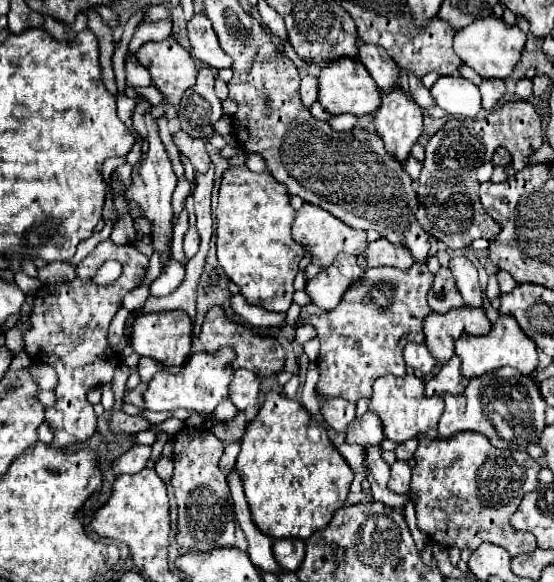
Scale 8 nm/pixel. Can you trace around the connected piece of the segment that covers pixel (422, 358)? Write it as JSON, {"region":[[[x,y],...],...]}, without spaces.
{"region":[[[407,343],[403,355],[405,355],[405,363],[409,367],[413,367],[417,373],[429,373],[433,369],[433,365],[437,363],[433,359],[433,355],[429,353],[429,349],[427,349],[425,343],[421,343],[421,345]]]}

